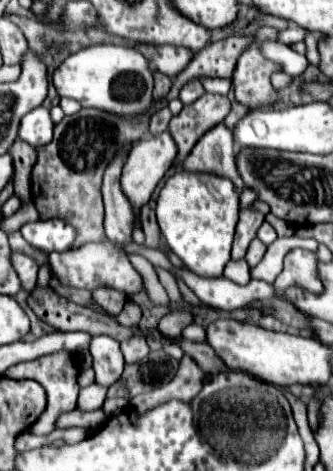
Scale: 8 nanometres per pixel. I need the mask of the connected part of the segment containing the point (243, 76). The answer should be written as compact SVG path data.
M262 26L252 34L252 42L242 50L236 62L236 70L232 74L232 86L236 100L250 110L262 108L262 106L274 106L280 96L272 88L270 78L276 72L282 72L276 62L270 62L260 54L260 44L266 40L278 40L278 28Z

